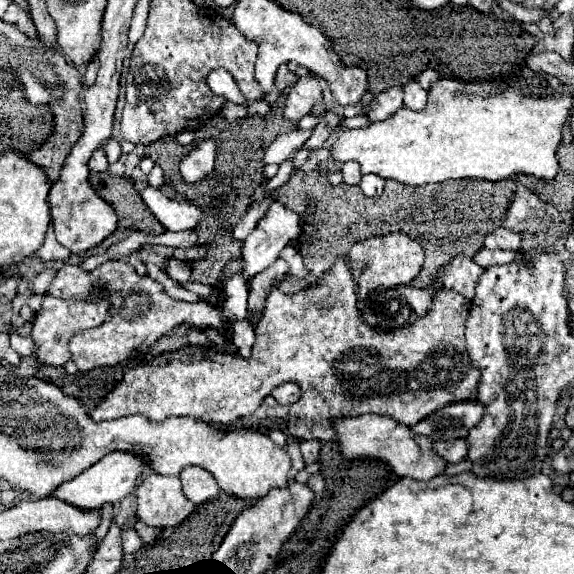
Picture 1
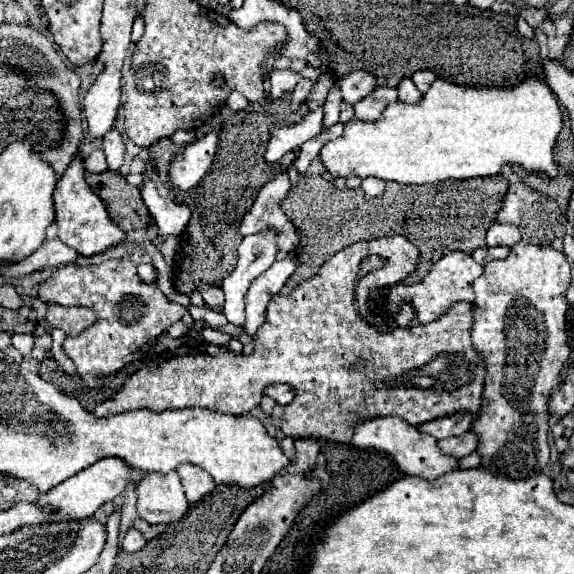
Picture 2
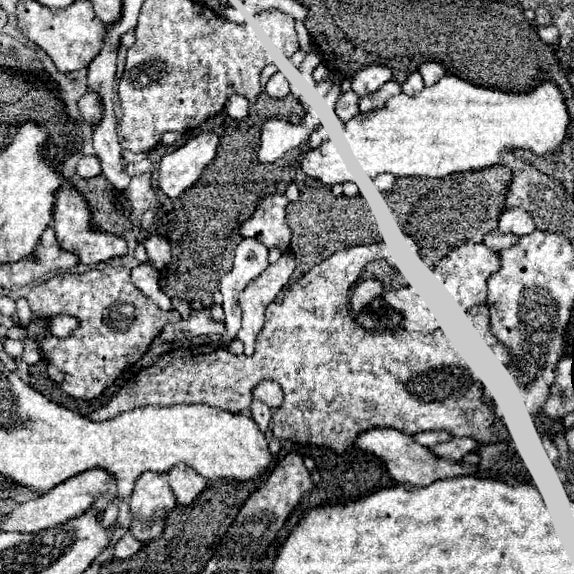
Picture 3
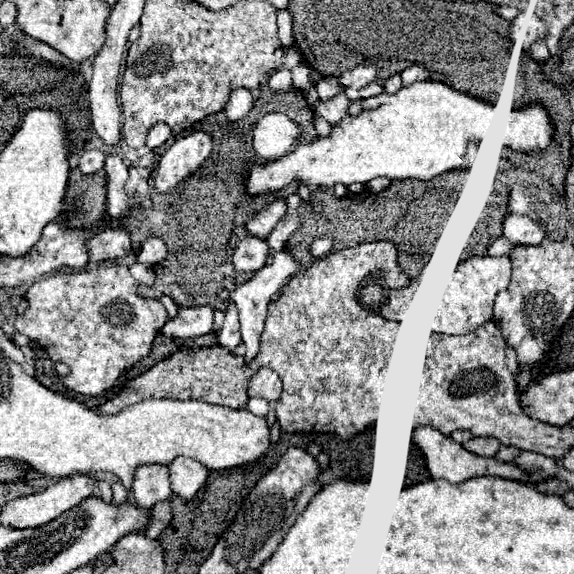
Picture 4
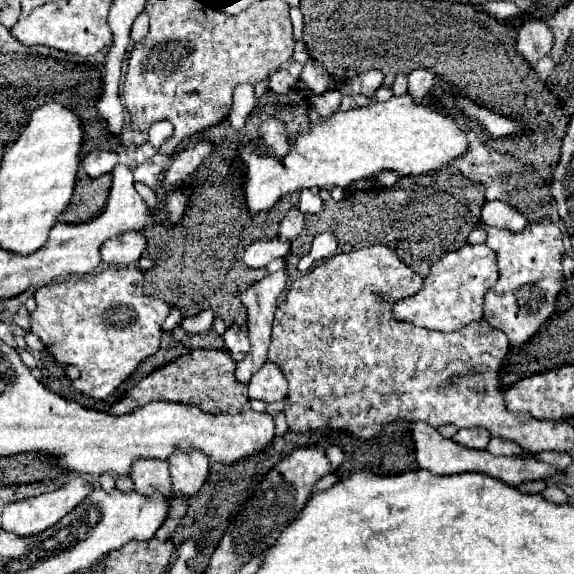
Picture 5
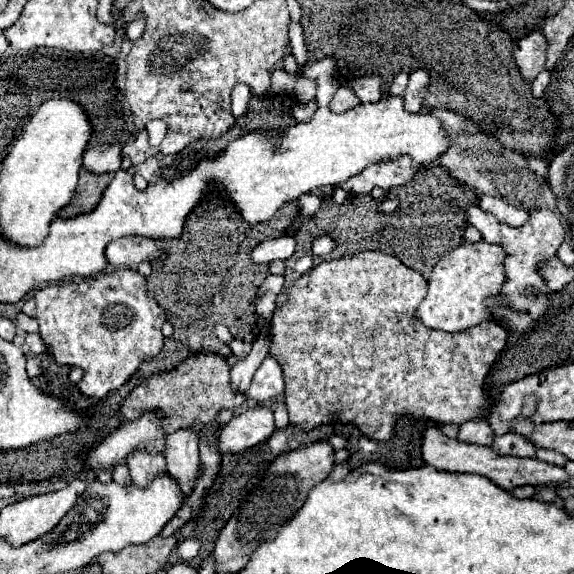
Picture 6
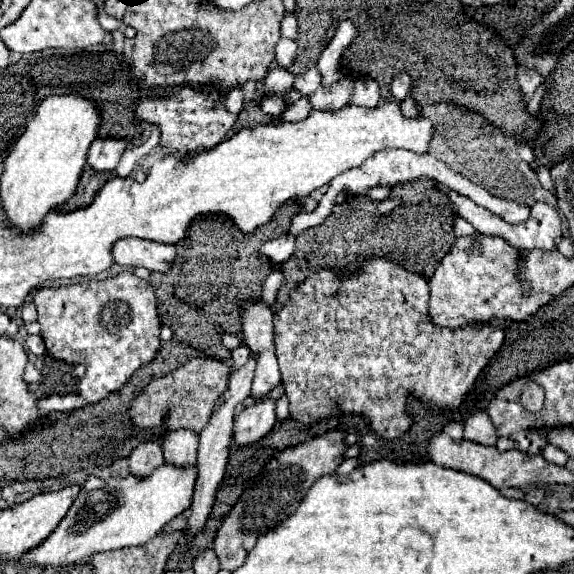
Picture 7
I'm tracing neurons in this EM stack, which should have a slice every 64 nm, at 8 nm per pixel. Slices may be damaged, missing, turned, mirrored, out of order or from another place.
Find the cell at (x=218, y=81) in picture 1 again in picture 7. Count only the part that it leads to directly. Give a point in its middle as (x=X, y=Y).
(x=235, y=100)

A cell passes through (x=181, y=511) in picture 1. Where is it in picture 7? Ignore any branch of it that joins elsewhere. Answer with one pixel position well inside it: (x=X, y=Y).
(x=149, y=456)

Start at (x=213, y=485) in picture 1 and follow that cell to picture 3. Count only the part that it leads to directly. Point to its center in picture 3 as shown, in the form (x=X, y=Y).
(x=187, y=485)

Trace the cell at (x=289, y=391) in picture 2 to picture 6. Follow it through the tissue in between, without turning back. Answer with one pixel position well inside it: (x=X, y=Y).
(x=268, y=384)

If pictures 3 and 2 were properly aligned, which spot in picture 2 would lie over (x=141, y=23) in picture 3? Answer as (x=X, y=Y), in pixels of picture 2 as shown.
(x=147, y=19)

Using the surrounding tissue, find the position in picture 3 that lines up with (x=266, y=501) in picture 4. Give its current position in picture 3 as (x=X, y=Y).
(x=262, y=508)

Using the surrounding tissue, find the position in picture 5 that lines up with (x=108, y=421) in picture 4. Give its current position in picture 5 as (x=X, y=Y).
(x=113, y=422)

